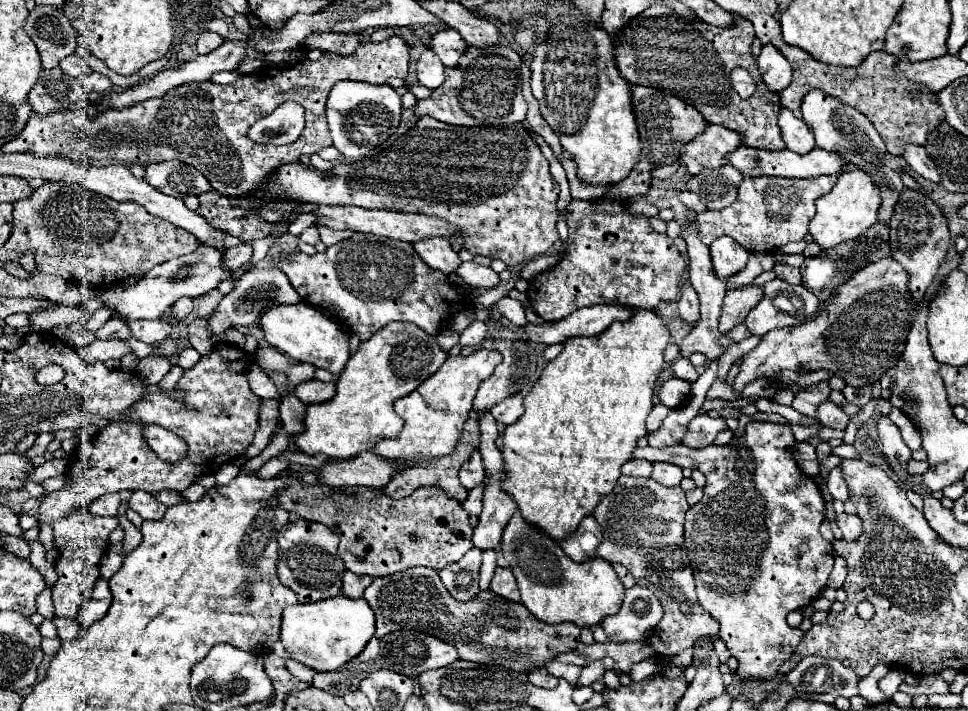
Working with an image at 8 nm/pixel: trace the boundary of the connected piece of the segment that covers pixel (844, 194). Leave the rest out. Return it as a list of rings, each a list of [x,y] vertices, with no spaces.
[[[862,169],[840,173],[832,191],[816,199],[816,215],[810,221],[810,235],[822,249],[830,249],[842,241],[856,239],[878,221],[880,205],[880,187],[872,181],[868,173],[864,173]]]

